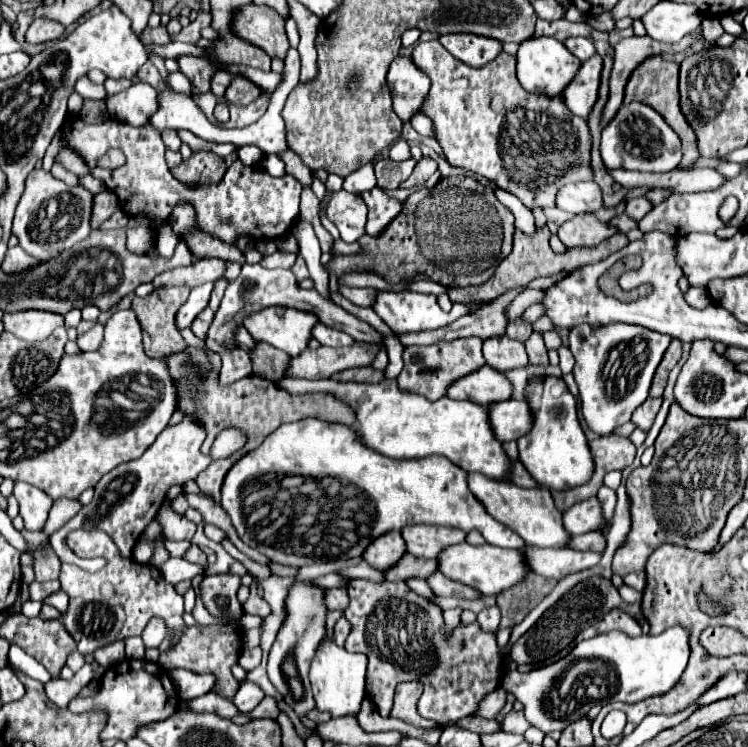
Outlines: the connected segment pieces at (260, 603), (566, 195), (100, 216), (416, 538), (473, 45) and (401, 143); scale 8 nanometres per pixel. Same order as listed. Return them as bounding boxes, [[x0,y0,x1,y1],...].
[[243,578,271,619],[556,180,602,214],[92,190,116,228],[402,526,466,558],[440,34,502,66],[390,140,412,160]]

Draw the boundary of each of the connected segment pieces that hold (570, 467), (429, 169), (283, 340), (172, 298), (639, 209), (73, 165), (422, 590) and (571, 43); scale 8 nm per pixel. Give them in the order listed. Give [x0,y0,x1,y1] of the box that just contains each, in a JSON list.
[[518,378,594,490],[400,158,436,188],[244,306,318,358],[132,288,188,358],[624,198,652,220],[58,146,90,178],[406,578,436,602],[564,38,596,60]]

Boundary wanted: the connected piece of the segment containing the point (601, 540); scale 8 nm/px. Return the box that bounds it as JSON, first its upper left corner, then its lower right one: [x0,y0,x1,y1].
[570,532,606,552]

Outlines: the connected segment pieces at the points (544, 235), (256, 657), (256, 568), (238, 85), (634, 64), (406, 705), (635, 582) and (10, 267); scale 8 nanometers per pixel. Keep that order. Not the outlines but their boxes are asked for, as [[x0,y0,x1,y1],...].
[[448,228,628,302],[238,646,262,670],[240,554,272,578],[224,78,262,106],[602,28,702,126],[390,682,450,728],[623,572,646,592],[2,246,44,272]]

